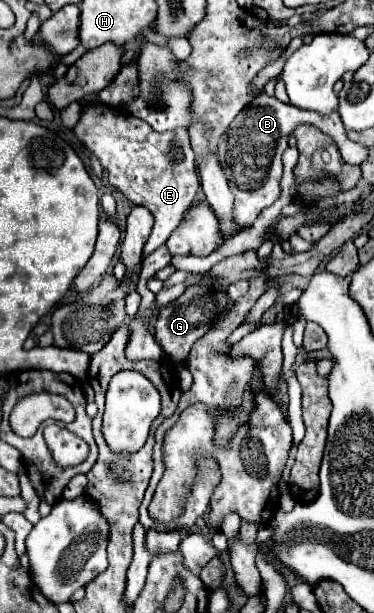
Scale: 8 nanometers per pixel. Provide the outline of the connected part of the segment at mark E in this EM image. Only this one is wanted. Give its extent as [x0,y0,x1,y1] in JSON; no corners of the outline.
[73,101,199,257]

